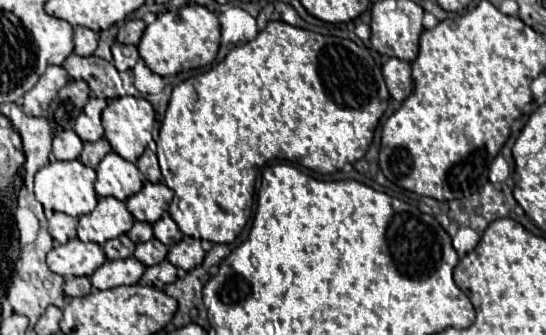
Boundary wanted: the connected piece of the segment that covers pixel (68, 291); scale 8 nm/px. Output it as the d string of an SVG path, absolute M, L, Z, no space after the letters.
M86 276L68 278L66 284L64 284L64 294L66 294L68 298L86 296L86 294L90 294L90 290L92 290L92 284L90 284L90 278L86 278Z

